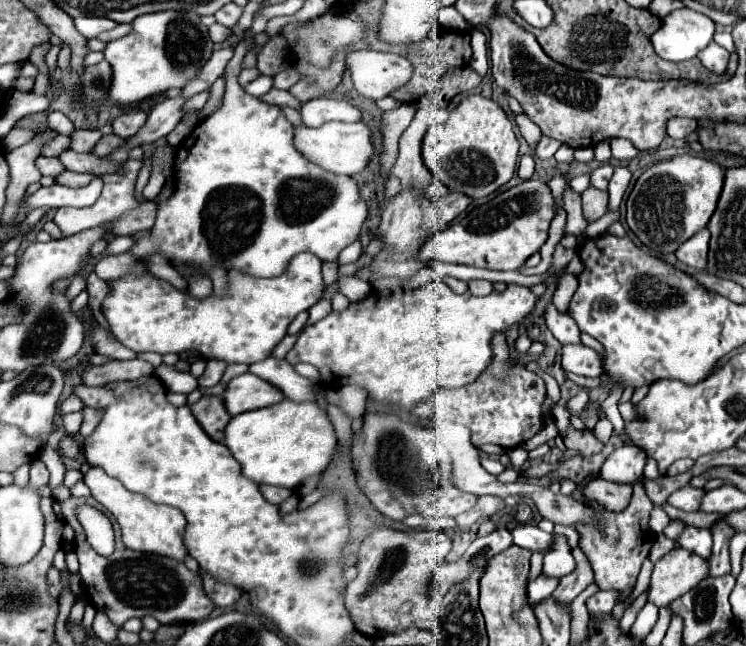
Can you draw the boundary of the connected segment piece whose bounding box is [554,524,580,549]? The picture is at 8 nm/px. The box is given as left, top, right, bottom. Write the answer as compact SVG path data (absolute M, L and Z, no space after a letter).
M555 524L554 532L565 535L572 549L578 546L580 535L574 527Z

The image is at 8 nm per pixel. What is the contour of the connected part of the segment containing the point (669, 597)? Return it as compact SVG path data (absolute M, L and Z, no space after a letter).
M672 549L656 561L646 597L656 607L666 607L706 577L708 565L702 557L688 553L686 549Z

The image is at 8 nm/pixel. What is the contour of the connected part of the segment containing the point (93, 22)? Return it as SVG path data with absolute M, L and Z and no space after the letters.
M78 17L78 19L74 19L74 25L86 39L92 39L102 31L114 29L118 23L114 23L112 19L106 19L106 17Z

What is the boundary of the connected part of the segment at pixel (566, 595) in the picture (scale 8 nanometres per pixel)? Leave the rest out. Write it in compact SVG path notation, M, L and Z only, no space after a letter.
M574 549L572 555L576 559L576 569L570 575L562 577L560 585L552 593L552 597L556 601L560 601L562 605L570 605L574 601L574 597L580 595L594 581L594 573L592 573L592 567L590 567L586 555L580 549Z

